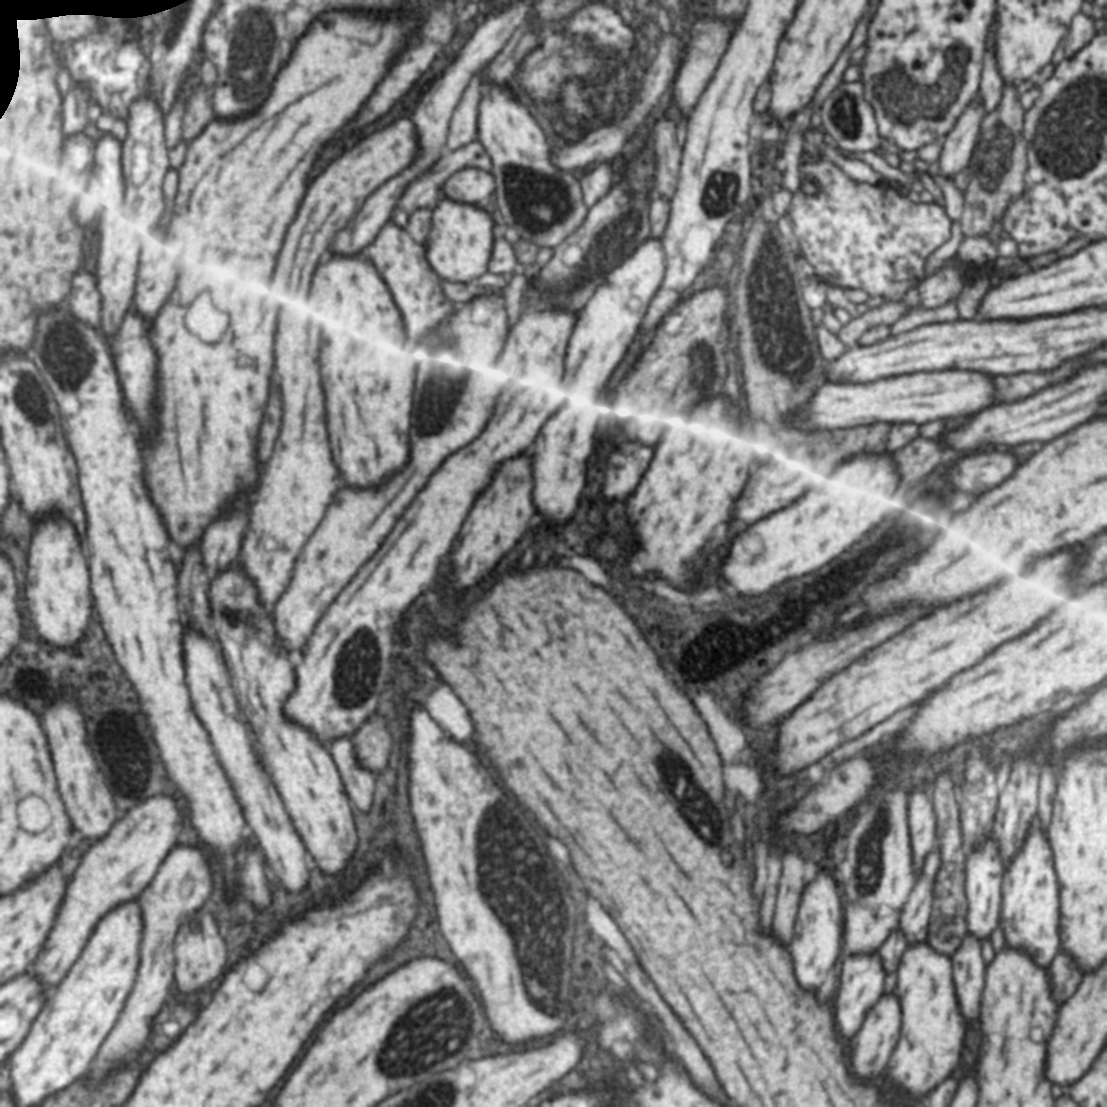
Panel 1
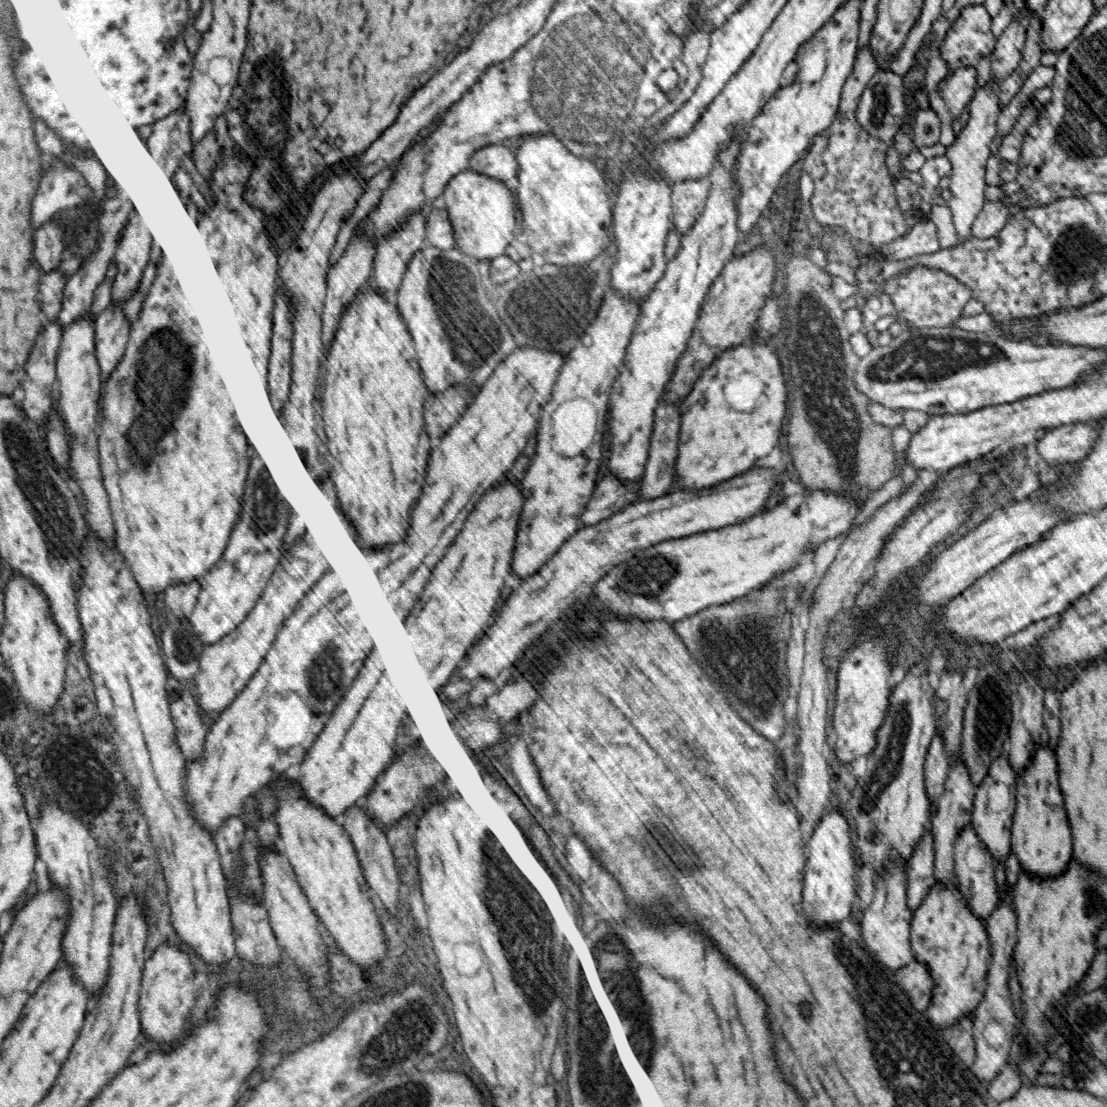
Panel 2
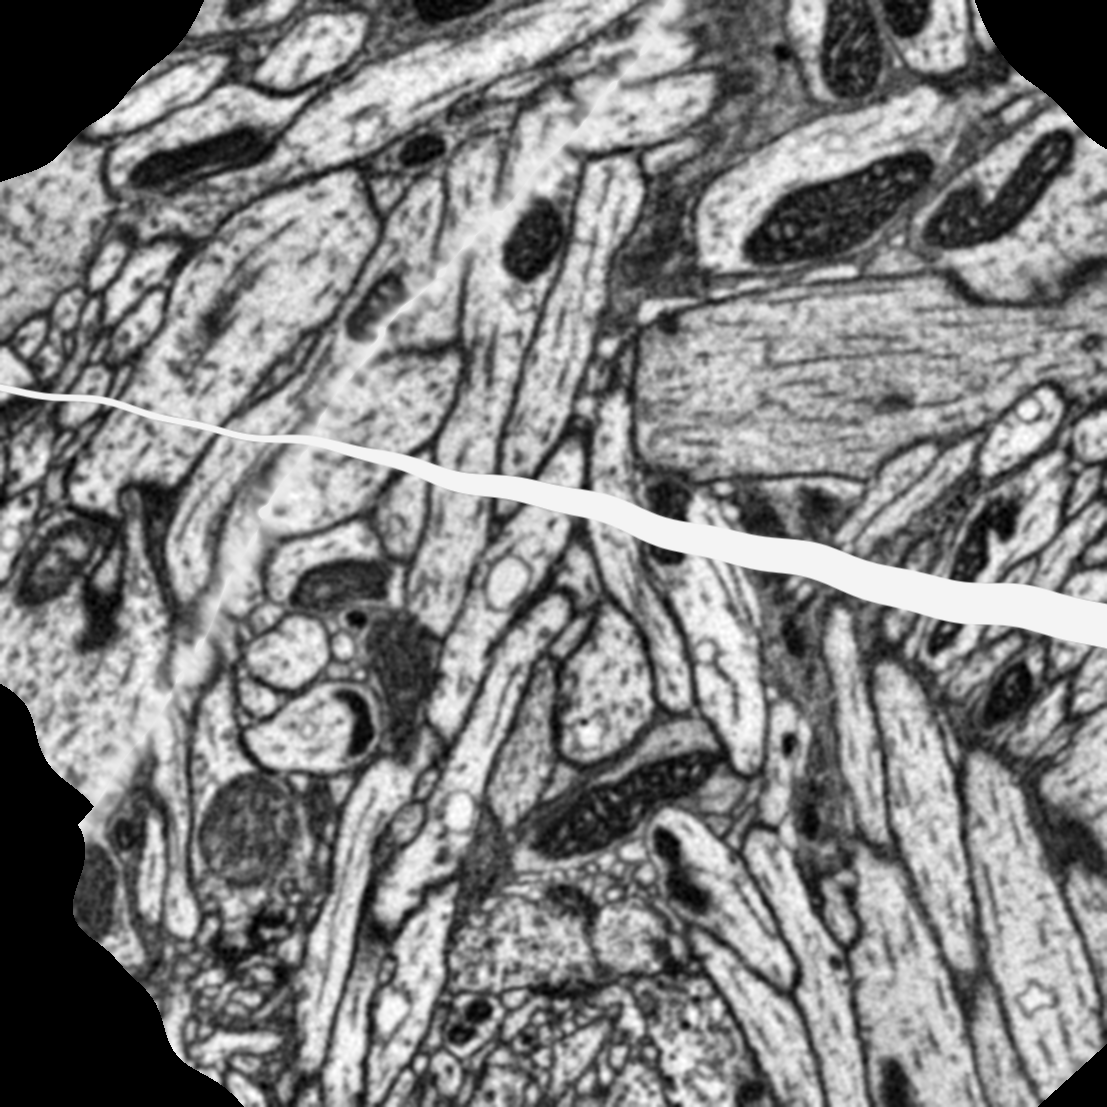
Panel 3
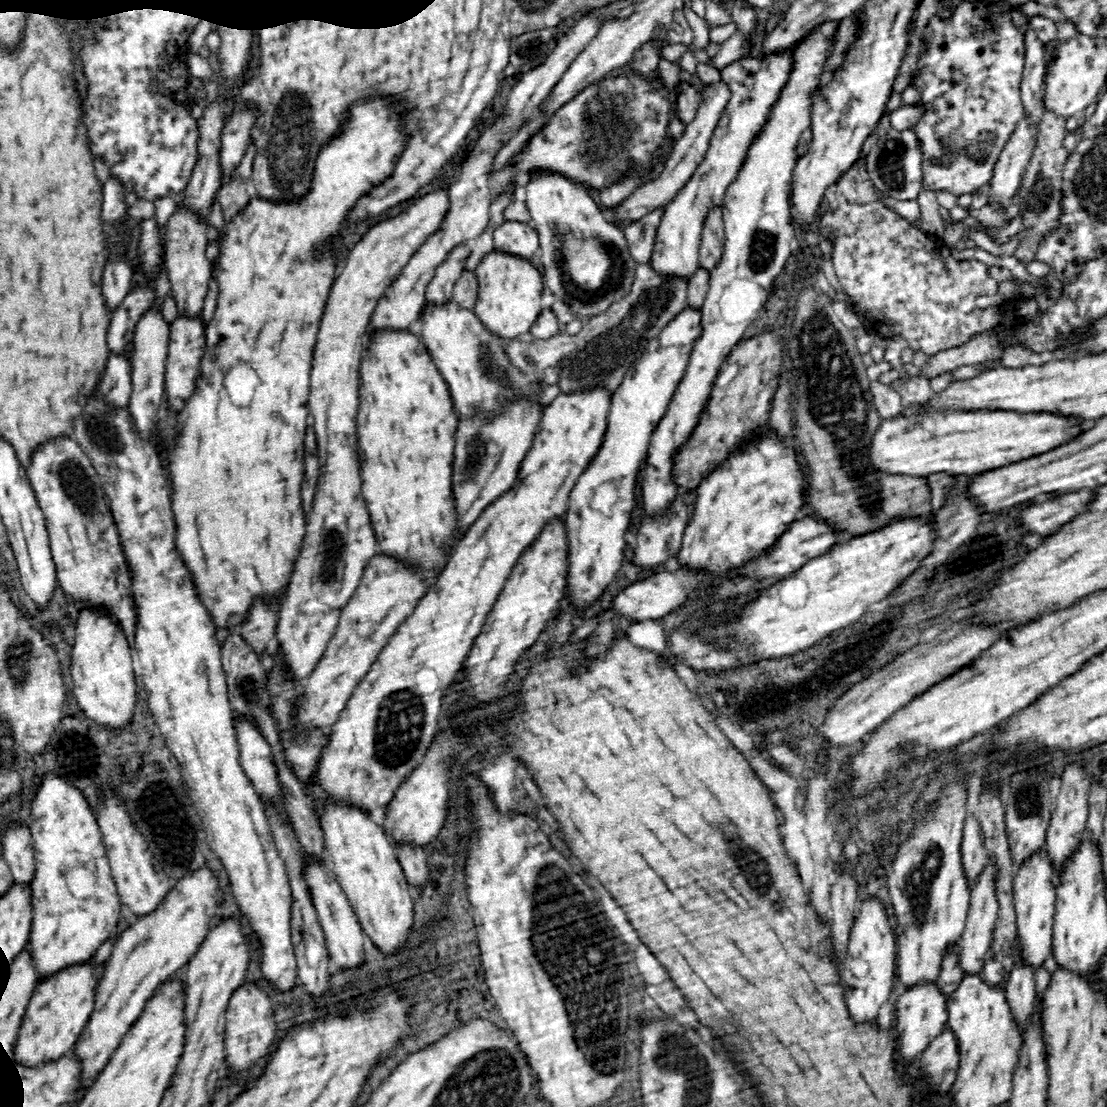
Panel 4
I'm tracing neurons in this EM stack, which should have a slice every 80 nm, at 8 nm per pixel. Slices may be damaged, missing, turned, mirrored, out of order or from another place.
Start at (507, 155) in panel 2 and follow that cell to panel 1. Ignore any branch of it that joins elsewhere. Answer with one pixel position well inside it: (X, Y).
(471, 187)

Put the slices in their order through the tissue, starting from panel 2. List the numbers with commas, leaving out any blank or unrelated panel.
2, 3, 4, 1

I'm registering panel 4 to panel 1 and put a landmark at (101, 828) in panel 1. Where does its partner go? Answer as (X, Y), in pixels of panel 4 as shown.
(151, 895)

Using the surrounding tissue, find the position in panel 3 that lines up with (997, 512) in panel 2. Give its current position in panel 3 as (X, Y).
(850, 839)

